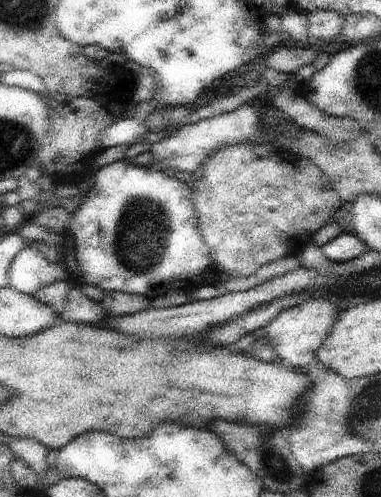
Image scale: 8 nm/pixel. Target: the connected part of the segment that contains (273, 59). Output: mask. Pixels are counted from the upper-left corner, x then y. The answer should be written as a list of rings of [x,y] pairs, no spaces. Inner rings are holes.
[[[277,46],[266,55],[268,68],[281,71],[282,73],[295,74],[308,63],[314,63],[316,53],[312,48],[282,47]]]

